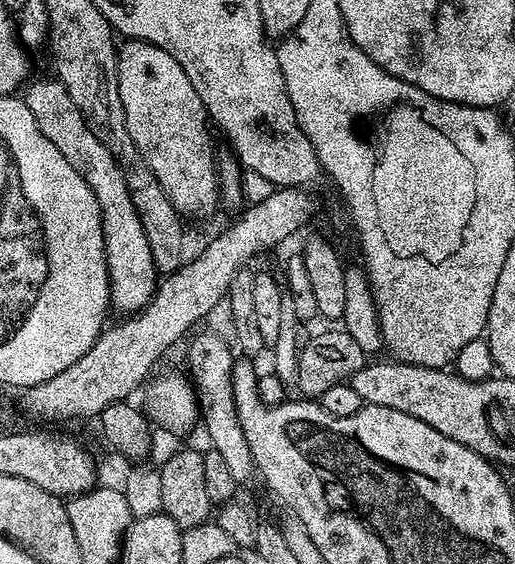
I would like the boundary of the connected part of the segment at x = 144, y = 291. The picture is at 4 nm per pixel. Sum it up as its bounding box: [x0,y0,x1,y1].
[25,78,160,314]

